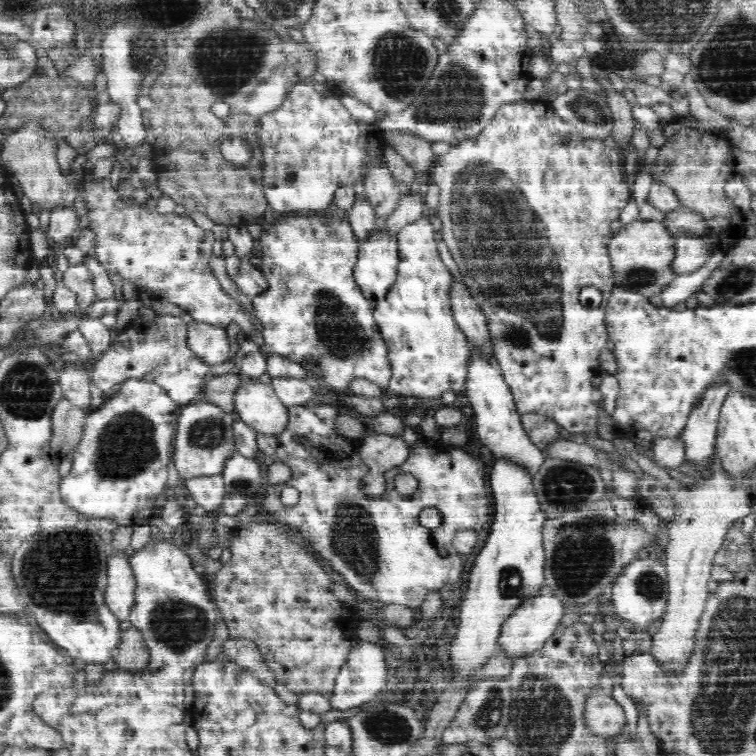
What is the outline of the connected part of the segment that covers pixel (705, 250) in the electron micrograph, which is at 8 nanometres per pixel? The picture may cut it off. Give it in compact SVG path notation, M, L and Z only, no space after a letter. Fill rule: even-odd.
M680 233L675 241L677 256L673 262L673 268L678 275L694 272L702 268L706 261L713 255L710 254L712 246L701 234L690 235Z

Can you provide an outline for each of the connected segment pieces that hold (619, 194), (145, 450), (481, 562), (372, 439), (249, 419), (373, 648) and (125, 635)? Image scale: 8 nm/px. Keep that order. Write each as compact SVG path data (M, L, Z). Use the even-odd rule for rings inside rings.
M518 100L518 102L504 104L498 109L490 124L487 124L486 128L478 133L478 136L451 145L449 151L437 158L434 163L433 182L439 188L441 203L439 204L438 216L442 221L440 232L443 241L459 266L463 283L468 287L471 297L485 315L490 330L490 340L495 360L498 360L499 368L502 368L502 375L506 383L509 384L510 390L514 393L518 412L522 415L542 413L542 415L557 421L569 433L588 432L596 438L598 438L596 424L598 424L600 406L604 403L604 395L600 393L600 389L592 386L592 378L596 374L603 373L602 367L596 360L599 360L602 350L610 344L605 315L614 287L612 282L613 264L610 262L608 251L609 242L613 239L610 226L612 226L613 220L619 219L622 209L629 203L630 198L633 198L631 190L622 175L623 172L624 169L620 163L618 149L607 148L603 140L580 136L572 125L564 122L555 113L550 104L542 102L542 100ZM584 286L598 288L603 295L600 306L596 306L596 308L582 306L579 295Z
M136 378L125 380L114 396L87 416L84 435L72 450L70 474L61 478L62 500L87 518L108 518L122 527L148 524L158 494L168 486L168 455L175 441L180 407L159 384Z
M496 460L494 468L488 476L492 482L492 498L494 498L494 510L491 519L492 528L488 533L488 539L475 558L474 568L470 572L470 584L466 592L465 599L460 603L459 622L456 630L456 636L450 644L449 656L450 668L452 672L460 674L460 678L467 681L475 675L479 668L492 656L493 650L497 648L498 638L501 628L506 619L522 604L523 600L534 597L539 589L545 584L545 552L544 540L542 540L542 530L545 527L546 515L542 511L540 501L538 501L537 492L534 490L533 475L529 469L521 462L508 460Z
M386 434L367 436L357 445L360 458L374 474L383 475L400 466L411 452L402 437Z
M246 382L234 394L234 411L262 435L278 435L289 423L289 407L276 396L271 384Z
M362 641L350 651L349 659L340 667L337 674L333 691L328 695L332 709L348 710L361 707L366 702L390 692L394 680L388 676L385 653L380 647L381 645Z
M130 627L121 632L114 655L114 662L120 670L142 671L148 666L149 658L149 648L138 629Z

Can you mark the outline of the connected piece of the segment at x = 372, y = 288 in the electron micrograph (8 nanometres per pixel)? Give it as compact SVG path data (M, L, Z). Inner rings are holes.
M374 234L359 243L353 277L370 304L383 302L398 276L397 237Z

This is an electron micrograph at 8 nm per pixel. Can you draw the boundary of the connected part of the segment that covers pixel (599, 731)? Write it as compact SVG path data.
M594 692L586 699L585 723L595 735L618 736L626 726L626 716L622 706L612 696Z

